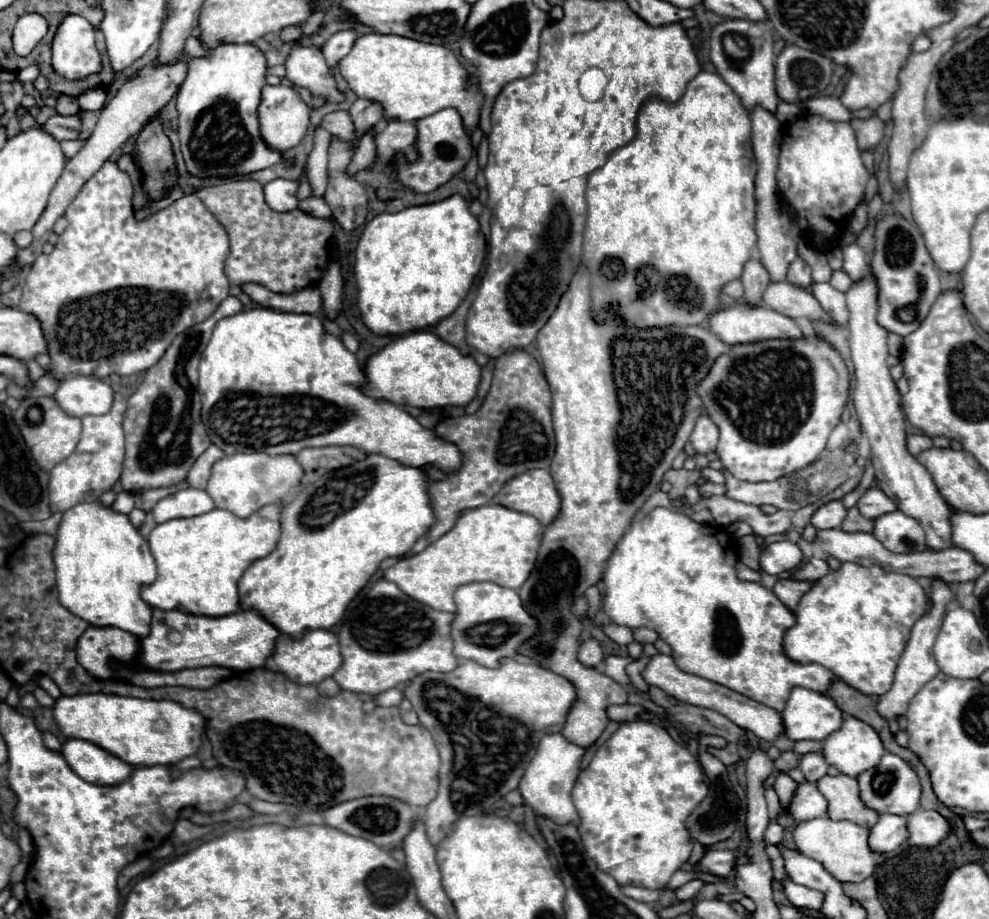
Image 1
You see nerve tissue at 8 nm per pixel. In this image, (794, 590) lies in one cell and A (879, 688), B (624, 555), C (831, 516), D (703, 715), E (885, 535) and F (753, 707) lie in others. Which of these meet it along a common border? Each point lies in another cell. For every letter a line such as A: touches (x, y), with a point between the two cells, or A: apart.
A: touches (802, 596)
B: touches (780, 600)
C: apart
D: apart
E: apart
F: apart

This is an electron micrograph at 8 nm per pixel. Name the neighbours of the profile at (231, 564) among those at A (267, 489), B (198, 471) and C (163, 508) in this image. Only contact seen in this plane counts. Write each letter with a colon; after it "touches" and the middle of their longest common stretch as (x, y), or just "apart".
A: touches (245, 517)
B: apart
C: touches (184, 517)

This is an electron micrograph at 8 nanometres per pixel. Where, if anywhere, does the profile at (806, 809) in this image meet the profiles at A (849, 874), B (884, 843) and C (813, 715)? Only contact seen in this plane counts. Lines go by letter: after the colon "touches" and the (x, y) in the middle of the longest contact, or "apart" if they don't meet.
A: touches (812, 818)
B: apart
C: apart

